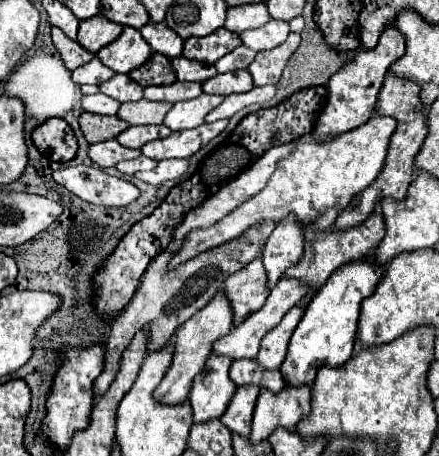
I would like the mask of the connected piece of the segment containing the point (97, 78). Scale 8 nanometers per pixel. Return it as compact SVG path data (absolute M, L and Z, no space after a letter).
M97 56L93 60L89 60L87 64L81 64L79 68L73 70L73 82L77 84L101 84L105 80L109 80L115 72L111 68L107 68Z

